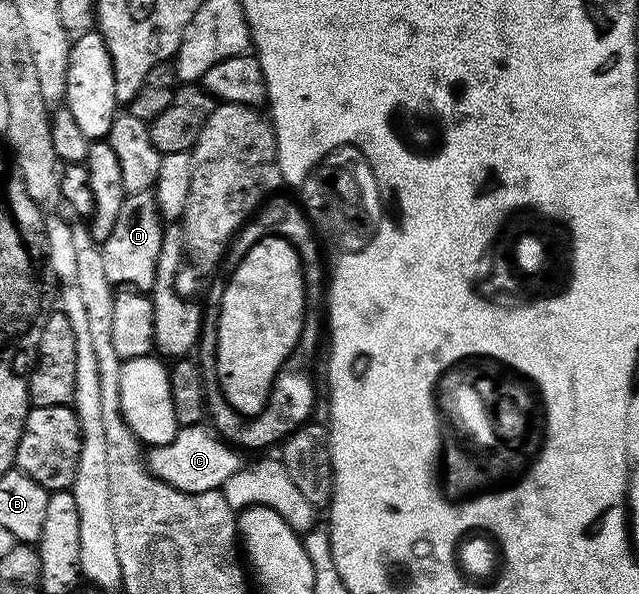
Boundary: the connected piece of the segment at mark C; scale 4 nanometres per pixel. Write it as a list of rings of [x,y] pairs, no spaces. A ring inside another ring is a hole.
[[[207,425],[180,427],[179,432],[173,437],[173,441],[169,441],[160,447],[151,447],[148,452],[145,455],[147,470],[152,475],[156,475],[161,481],[173,485],[173,489],[184,491],[185,493],[205,493],[206,491],[222,488],[223,483],[229,481],[229,477],[233,477],[233,473],[237,473],[241,466],[238,453],[225,440],[218,439],[207,428]]]

